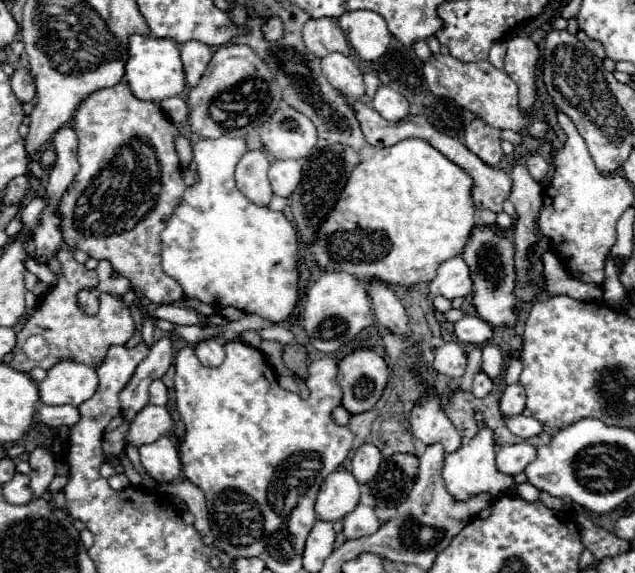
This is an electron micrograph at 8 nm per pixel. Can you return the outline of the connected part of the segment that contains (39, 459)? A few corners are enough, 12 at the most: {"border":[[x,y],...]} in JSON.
{"border":[[44,449],[30,453],[30,489],[38,499],[56,475],[56,461]]}

